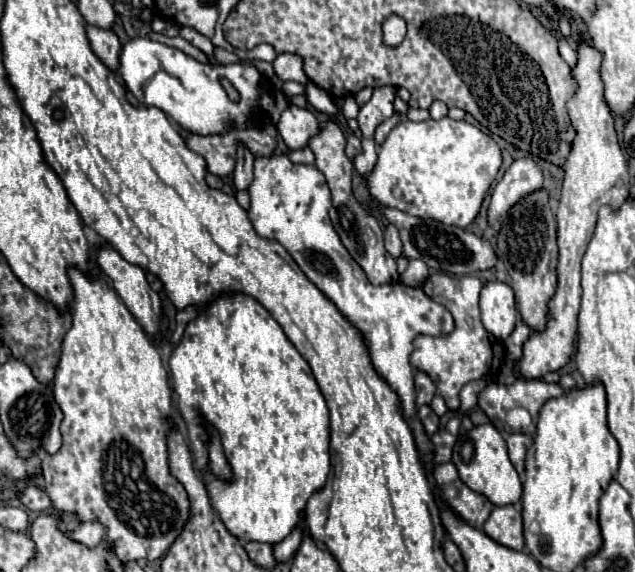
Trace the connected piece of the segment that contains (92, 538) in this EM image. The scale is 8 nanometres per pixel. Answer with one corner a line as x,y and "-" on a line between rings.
84,522
78,530
68,532
70,538
74,538
76,542
82,542
82,544
86,544
90,548
96,546
102,540
104,534
106,534
106,526
102,526
100,522

